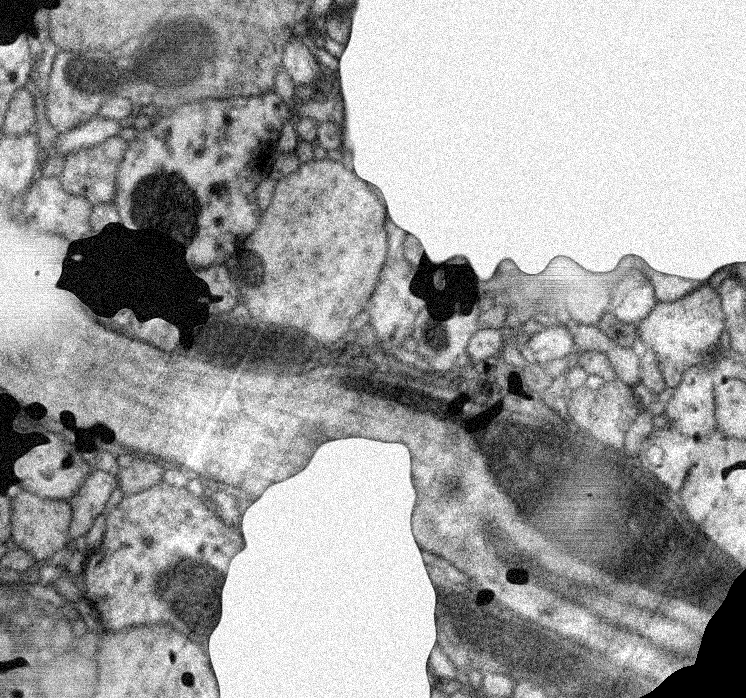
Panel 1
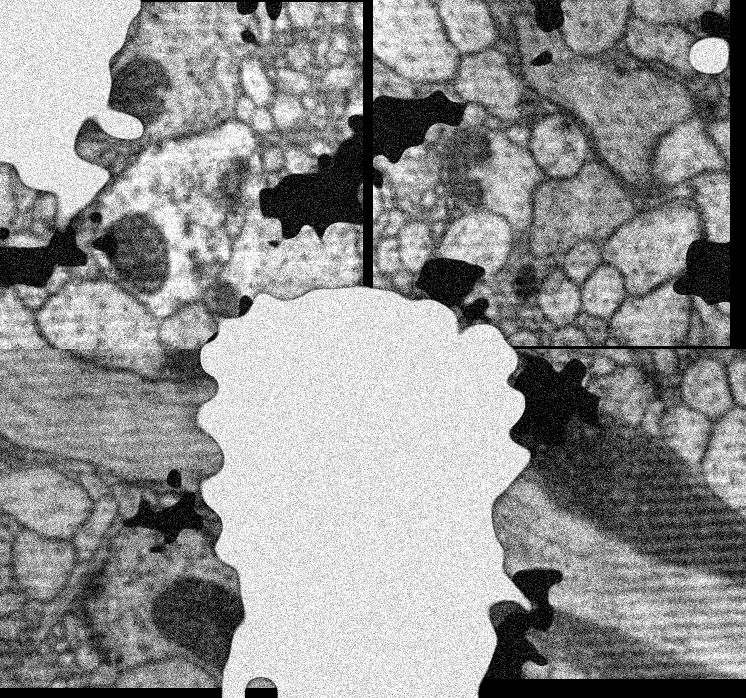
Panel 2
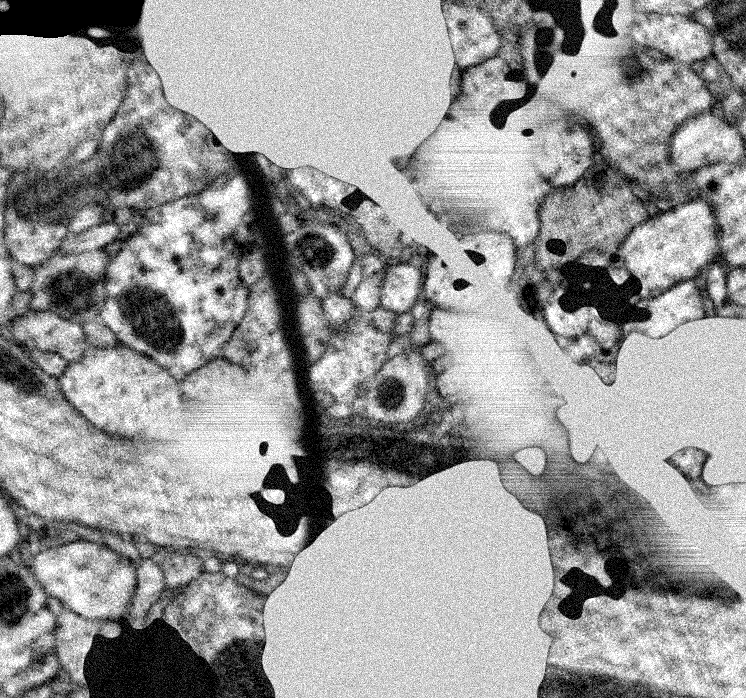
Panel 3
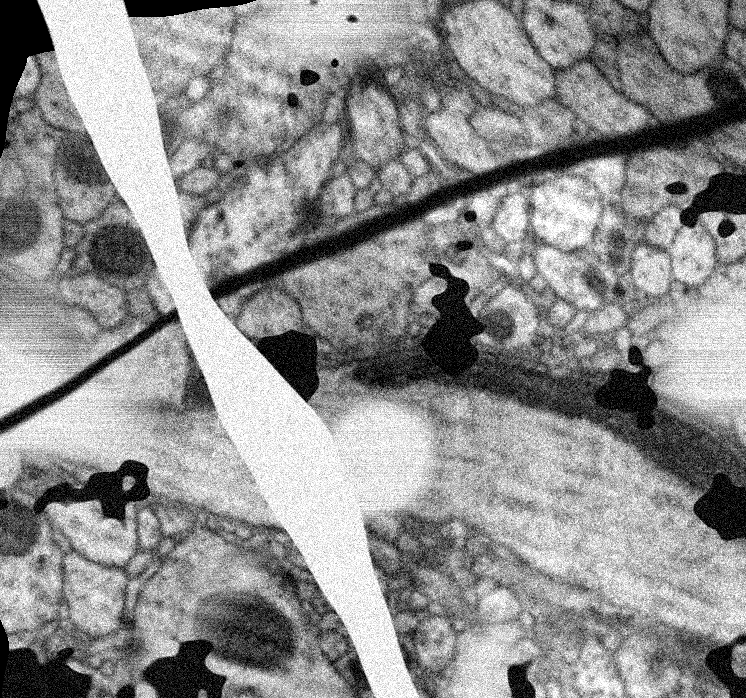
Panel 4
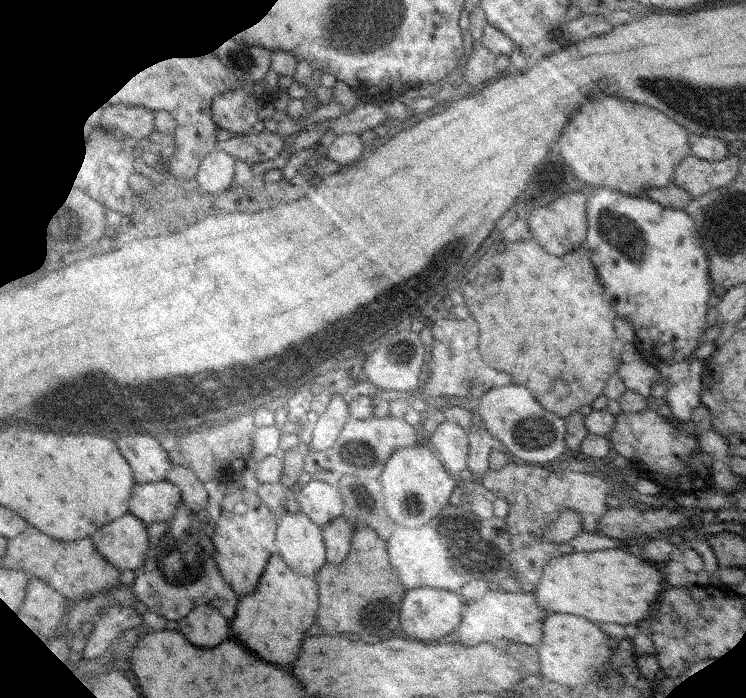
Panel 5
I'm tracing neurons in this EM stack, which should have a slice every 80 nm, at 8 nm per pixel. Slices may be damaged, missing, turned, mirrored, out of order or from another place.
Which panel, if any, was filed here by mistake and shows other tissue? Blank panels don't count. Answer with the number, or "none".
none

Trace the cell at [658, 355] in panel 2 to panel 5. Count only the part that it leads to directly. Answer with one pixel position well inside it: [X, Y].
[194, 498]

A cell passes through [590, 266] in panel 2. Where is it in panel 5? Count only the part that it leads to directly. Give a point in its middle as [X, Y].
[337, 535]

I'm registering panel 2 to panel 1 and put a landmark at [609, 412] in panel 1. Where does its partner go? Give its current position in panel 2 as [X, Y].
[625, 392]

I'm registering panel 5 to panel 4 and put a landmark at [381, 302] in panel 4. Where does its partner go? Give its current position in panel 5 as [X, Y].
[493, 304]

